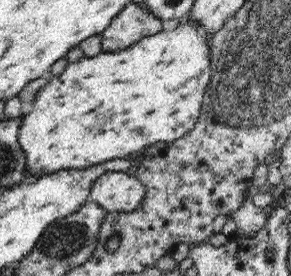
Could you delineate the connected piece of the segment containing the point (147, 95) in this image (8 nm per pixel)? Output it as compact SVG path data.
M182 18L178 26L171 31L157 32L153 36L145 36L139 42L131 44L125 50L115 52L101 52L97 56L91 58L82 57L76 62L69 63L62 74L56 77L49 77L48 83L40 88L35 95L33 102L33 110L21 118L21 128L19 128L19 145L23 149L25 171L31 176L51 175L55 172L65 170L82 170L90 168L94 164L107 162L107 160L121 159L129 157L130 154L143 151L148 145L156 143L163 144L173 142L188 134L199 120L201 116L201 108L203 108L203 97L211 78L210 69L210 45L211 34L202 32L202 26L196 26L196 22L192 22L190 18Z

